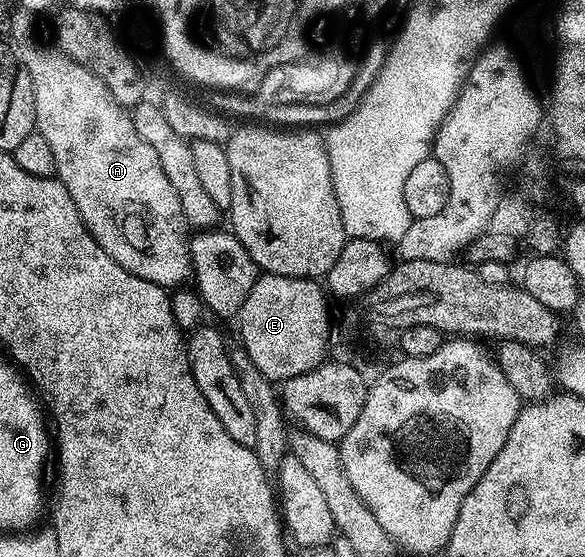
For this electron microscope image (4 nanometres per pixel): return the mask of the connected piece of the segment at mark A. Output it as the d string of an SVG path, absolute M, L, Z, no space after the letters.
M28 43L24 48L19 48L18 54L24 60L24 64L32 78L32 88L35 95L36 131L42 137L46 137L46 142L50 144L50 149L54 152L55 178L59 179L62 185L66 185L66 189L70 193L70 197L74 201L86 229L94 237L94 241L98 241L98 245L102 249L106 249L106 253L110 253L110 257L114 257L114 261L118 261L118 265L122 265L122 269L126 269L130 273L134 273L138 277L142 277L146 281L165 289L183 288L187 284L184 282L189 282L192 274L190 228L184 221L182 204L178 201L178 193L174 193L174 185L170 185L170 180L167 179L166 172L164 172L162 164L158 161L158 153L154 153L154 149L150 149L150 145L146 145L146 141L142 141L142 137L138 137L138 129L134 129L134 121L129 108L122 106L112 96L108 86L90 68L84 67L55 46L43 47L40 43Z

